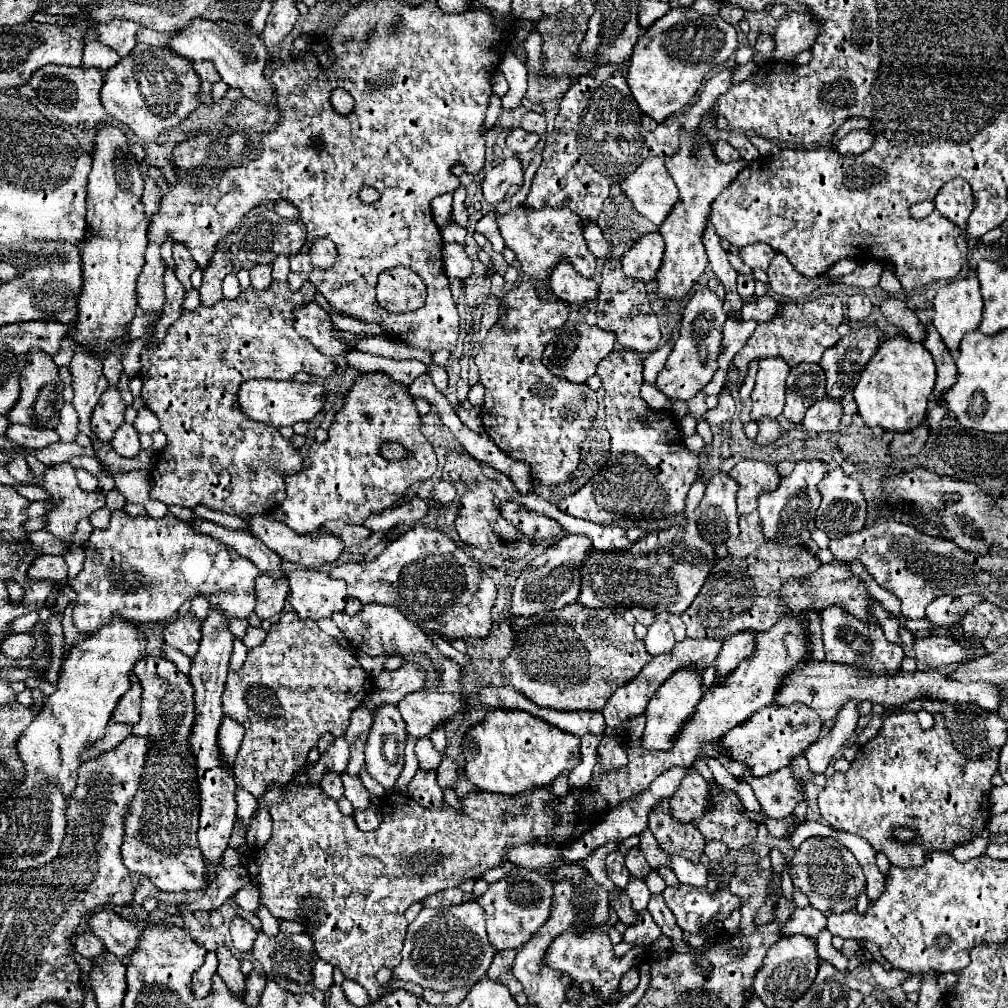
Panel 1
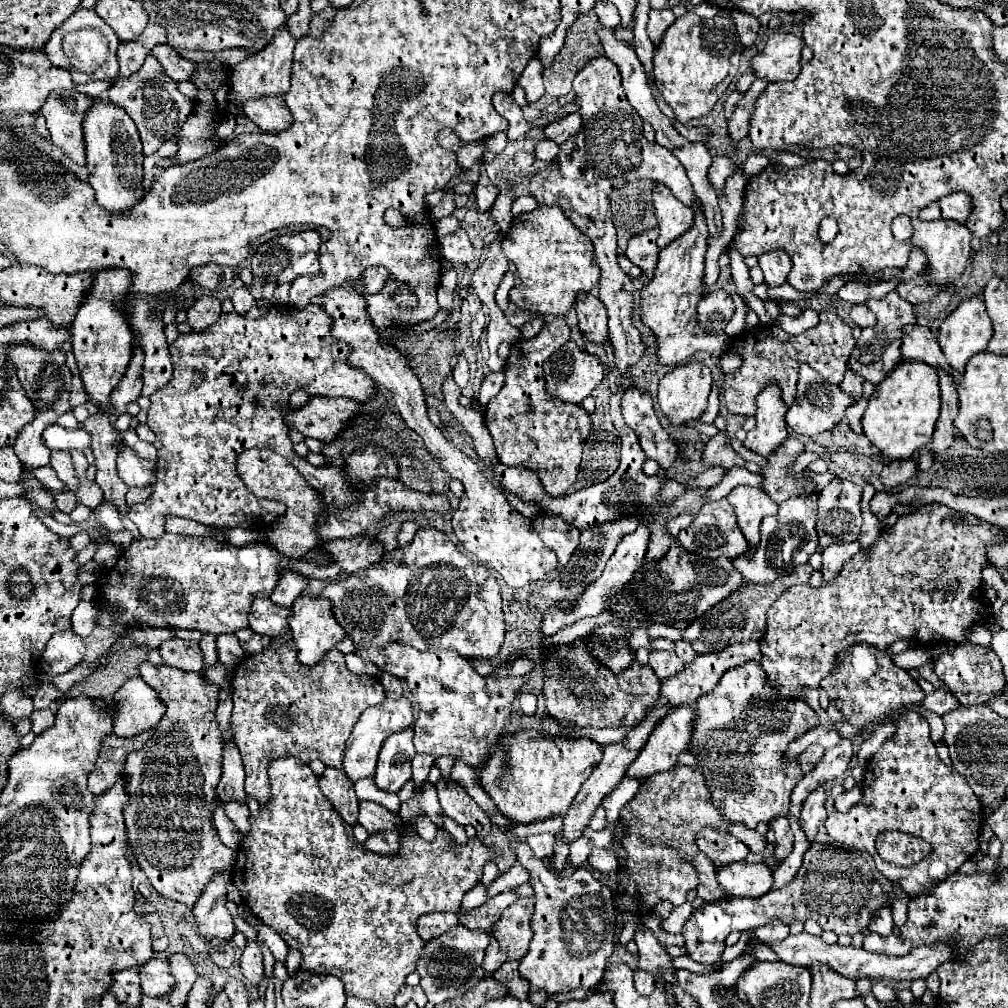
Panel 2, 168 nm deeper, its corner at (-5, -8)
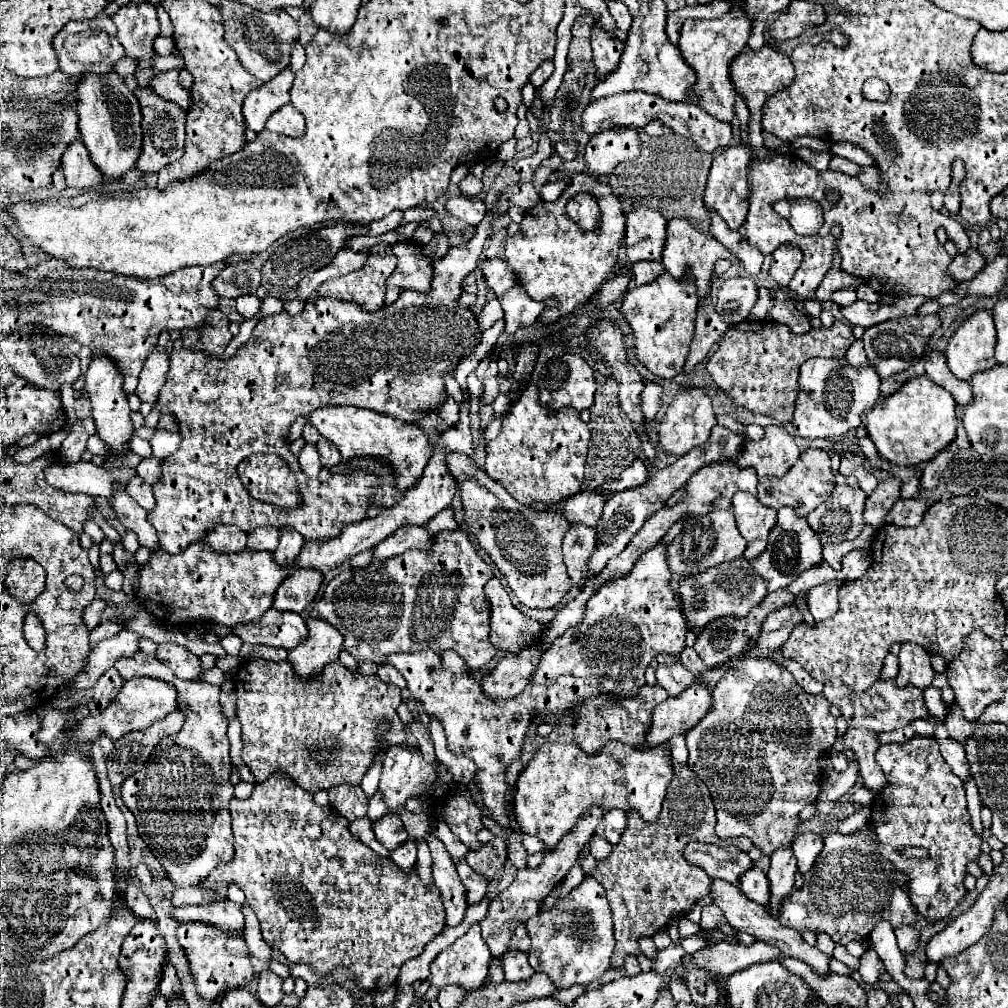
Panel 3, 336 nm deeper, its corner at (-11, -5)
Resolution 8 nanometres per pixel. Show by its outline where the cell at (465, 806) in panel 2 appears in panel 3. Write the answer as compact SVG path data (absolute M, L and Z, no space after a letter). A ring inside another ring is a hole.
M497 837L495 841L483 845L479 851L475 853L467 853L465 857L467 865L479 873L481 877L485 877L487 883L493 881L495 873L503 867L503 863L507 861L507 847L505 847L505 841L501 837Z

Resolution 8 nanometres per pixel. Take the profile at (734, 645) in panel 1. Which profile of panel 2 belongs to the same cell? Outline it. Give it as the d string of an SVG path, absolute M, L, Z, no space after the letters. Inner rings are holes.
M747 662L725 672L713 692L697 700L695 712L697 720L689 752L697 756L699 768L707 776L707 784L713 792L713 800L717 800L717 806L725 812L725 818L755 828L759 822L767 824L775 816L787 814L791 790L795 788L797 780L801 780L803 772L799 764L781 764L781 752L785 752L789 740L795 740L801 736L801 732L807 732L819 724L809 704L803 698L783 698L779 692L773 692L765 684L759 662Z

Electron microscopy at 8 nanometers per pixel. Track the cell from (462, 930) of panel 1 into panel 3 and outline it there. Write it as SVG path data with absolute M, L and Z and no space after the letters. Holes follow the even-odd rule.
M471 925L469 931L459 937L449 949L439 953L431 963L431 977L439 977L439 987L449 983L465 989L479 989L487 977L491 955L481 941L479 925Z

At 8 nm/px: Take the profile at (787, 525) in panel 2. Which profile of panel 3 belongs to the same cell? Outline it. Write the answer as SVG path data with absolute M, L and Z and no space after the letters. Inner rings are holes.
M779 509L779 521L771 531L767 551L761 553L755 561L751 561L751 565L763 579L769 581L769 591L777 591L791 585L791 581L795 581L803 571L821 565L823 563L821 551L823 547L819 543L819 537L807 525L805 517L795 517L793 509Z

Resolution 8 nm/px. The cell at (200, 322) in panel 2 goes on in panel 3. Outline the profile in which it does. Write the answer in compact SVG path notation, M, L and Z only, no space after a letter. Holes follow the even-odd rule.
M215 309L211 317L213 319L207 323L207 329L183 329L181 331L183 347L203 351L207 355L221 355L225 351L225 347L229 345L233 337L229 333L229 321L219 309Z

